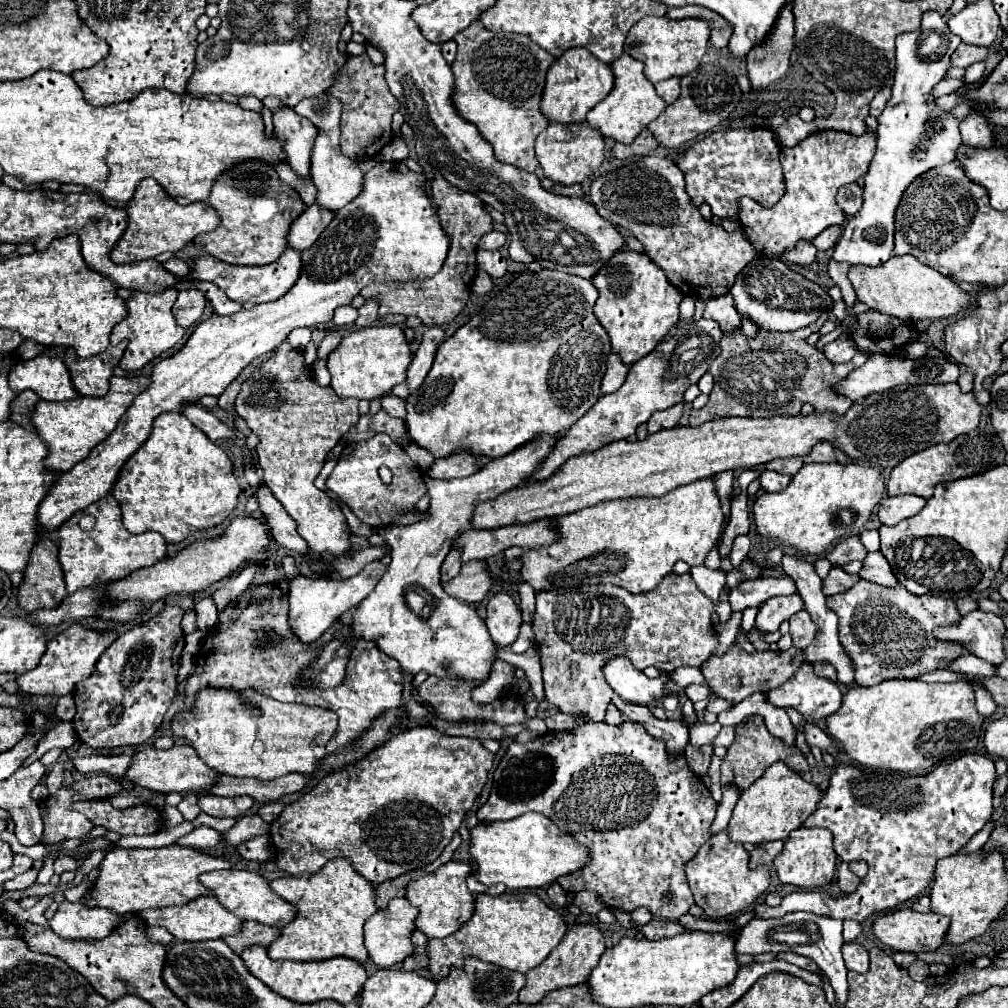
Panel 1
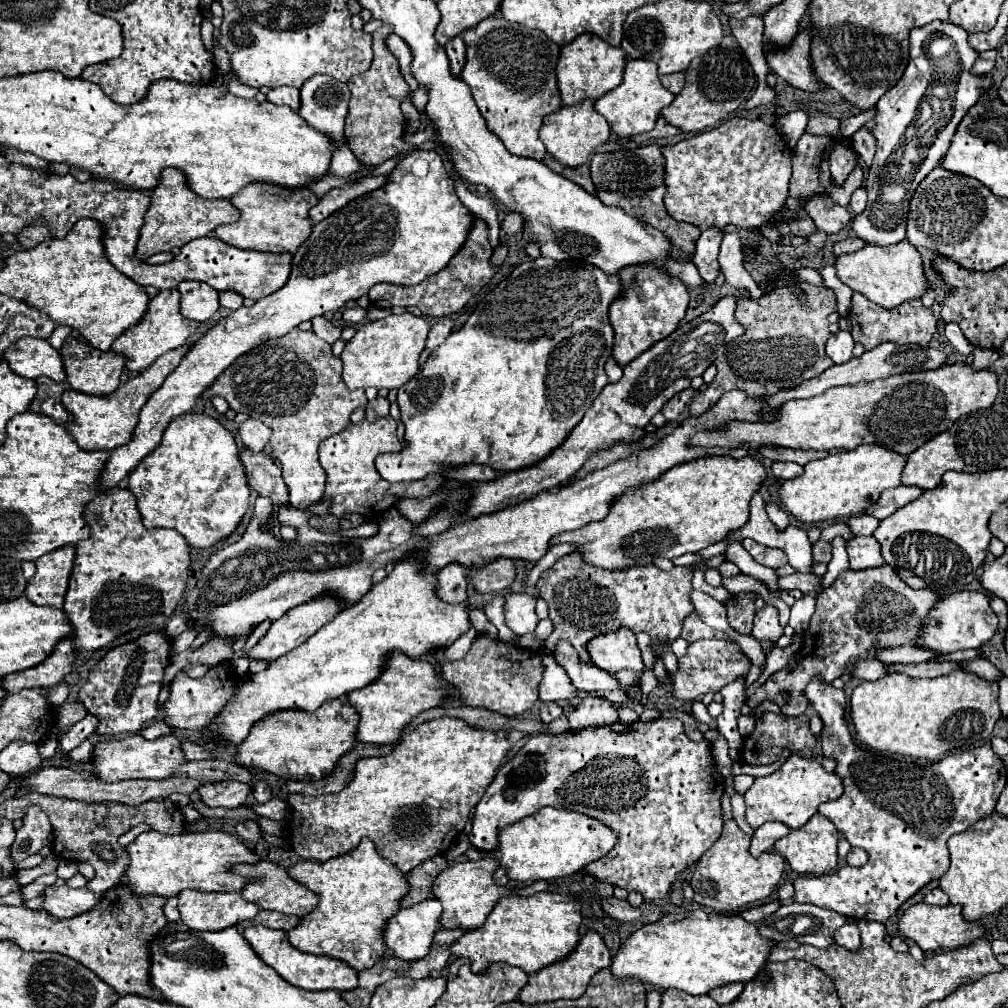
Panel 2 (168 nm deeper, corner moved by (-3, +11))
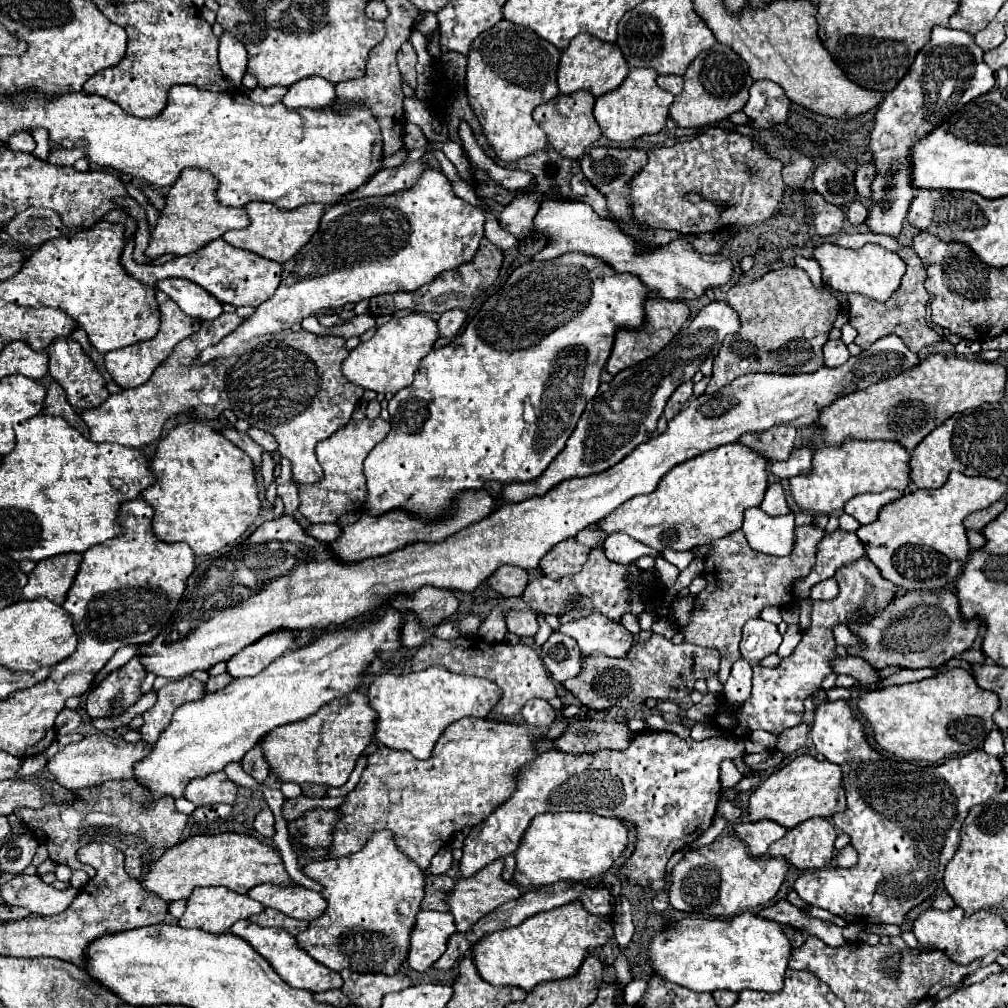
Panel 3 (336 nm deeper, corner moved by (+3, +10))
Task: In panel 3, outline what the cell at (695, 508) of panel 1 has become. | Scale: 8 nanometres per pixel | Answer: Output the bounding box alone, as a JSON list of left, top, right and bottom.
[598,442,768,552]

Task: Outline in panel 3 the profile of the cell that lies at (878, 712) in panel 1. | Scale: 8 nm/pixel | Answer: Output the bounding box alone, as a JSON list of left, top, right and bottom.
[858,668,998,762]

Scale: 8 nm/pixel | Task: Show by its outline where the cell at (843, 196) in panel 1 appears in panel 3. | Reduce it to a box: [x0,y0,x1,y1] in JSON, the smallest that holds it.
[848,200,868,224]

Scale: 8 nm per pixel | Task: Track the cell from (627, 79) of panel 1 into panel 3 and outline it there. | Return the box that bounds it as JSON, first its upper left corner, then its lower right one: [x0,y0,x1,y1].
[594,68,674,142]

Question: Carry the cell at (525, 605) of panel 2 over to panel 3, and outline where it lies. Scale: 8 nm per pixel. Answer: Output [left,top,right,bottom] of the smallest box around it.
[506,610,538,636]

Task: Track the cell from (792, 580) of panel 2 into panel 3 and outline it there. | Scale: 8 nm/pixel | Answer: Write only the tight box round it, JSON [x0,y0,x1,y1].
[810,578,838,600]

